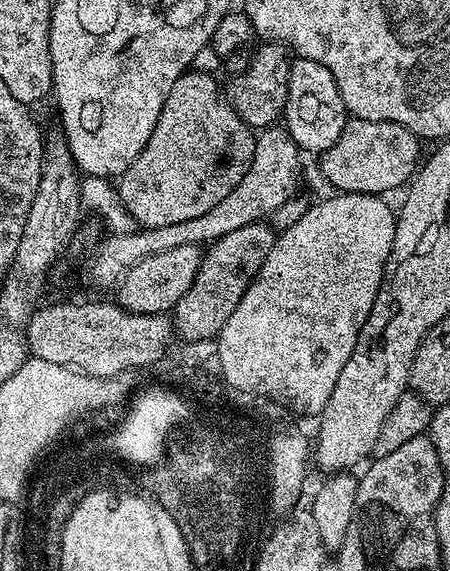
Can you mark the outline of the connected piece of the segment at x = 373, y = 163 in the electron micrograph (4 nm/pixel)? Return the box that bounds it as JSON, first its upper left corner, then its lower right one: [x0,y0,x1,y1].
[320,118,422,196]

